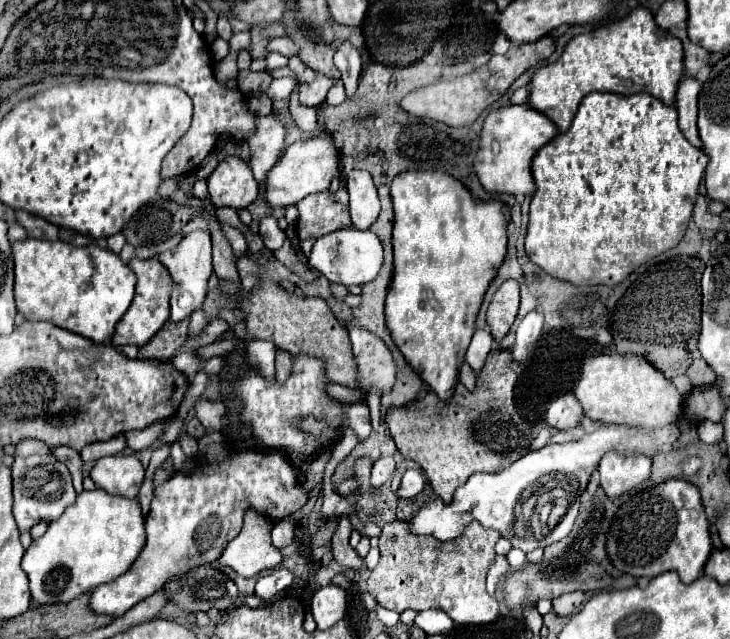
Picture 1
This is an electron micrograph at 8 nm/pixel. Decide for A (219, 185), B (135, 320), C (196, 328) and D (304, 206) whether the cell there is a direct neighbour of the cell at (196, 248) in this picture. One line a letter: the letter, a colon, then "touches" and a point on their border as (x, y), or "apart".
A: apart
B: touches (172, 283)
C: touches (193, 312)
D: apart

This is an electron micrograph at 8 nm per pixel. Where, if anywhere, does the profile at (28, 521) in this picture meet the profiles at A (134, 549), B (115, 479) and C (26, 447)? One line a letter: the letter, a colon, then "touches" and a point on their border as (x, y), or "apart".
A: touches (64, 511)
B: apart
C: touches (32, 454)

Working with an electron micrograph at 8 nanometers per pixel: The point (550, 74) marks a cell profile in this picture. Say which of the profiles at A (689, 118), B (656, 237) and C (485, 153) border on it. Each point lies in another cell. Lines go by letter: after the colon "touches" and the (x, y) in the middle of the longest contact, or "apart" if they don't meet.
A: touches (676, 89)
B: touches (615, 93)
C: touches (543, 115)

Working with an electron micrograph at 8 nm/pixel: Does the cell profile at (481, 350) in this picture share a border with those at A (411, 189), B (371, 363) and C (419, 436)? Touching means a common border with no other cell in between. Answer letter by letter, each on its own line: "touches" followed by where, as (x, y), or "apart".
A: touches (468, 345)
B: apart
C: touches (486, 358)

